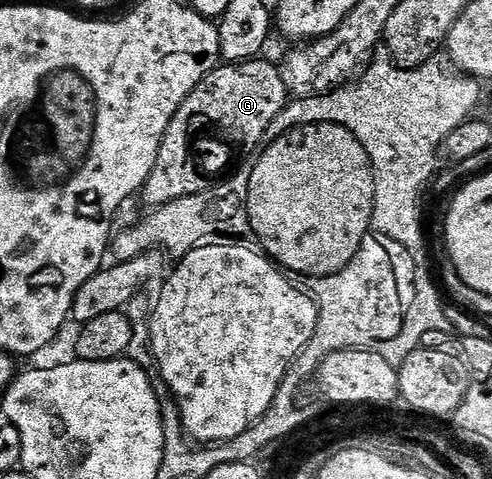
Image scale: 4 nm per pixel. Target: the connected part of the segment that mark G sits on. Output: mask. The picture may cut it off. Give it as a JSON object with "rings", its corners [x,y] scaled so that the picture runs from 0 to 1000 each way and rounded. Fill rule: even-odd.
{"rings":[[[518,119],[500,129],[461,129],[441,138],[413,161],[404,180],[372,211],[331,282],[315,349],[285,399],[285,413],[301,428],[299,434],[323,434],[354,418],[423,397],[431,388],[465,384],[478,372],[474,365],[492,349],[492,332],[484,324],[514,326],[526,313],[528,301],[543,288],[541,271],[549,257],[585,217],[583,177],[573,163],[567,134],[547,132],[537,121]],[[398,284],[402,347],[386,340],[390,294]],[[451,299],[467,299],[467,315],[476,324],[435,324],[435,315],[449,311]]]}

